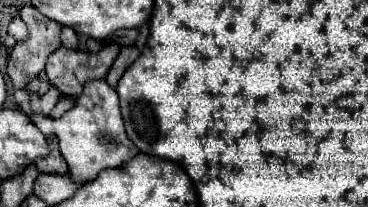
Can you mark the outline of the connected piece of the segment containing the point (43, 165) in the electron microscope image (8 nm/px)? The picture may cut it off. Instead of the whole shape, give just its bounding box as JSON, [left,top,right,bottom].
[36,135,68,173]

